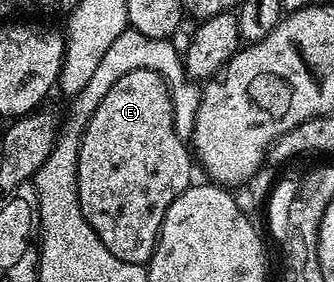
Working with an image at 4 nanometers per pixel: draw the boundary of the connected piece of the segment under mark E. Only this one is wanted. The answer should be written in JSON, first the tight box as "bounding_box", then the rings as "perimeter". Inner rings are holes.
{"bounding_box":[77,70,195,263],"perimeter":[[[147,70],[127,72],[112,85],[95,109],[82,136],[78,154],[77,199],[87,224],[91,224],[99,240],[103,240],[105,247],[119,256],[119,260],[148,263],[157,247],[167,208],[171,208],[171,204],[175,204],[175,200],[194,181],[195,162],[190,147],[175,130],[174,99],[169,83],[161,75]]]}

